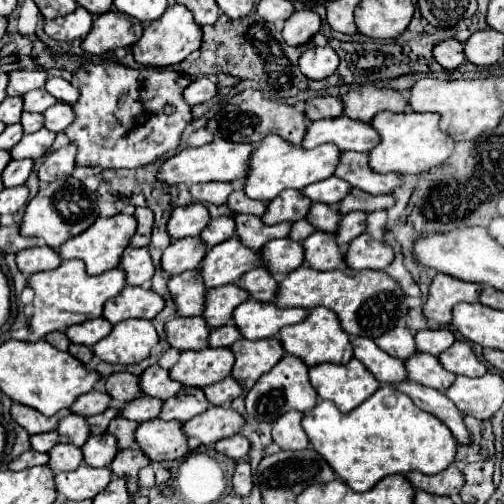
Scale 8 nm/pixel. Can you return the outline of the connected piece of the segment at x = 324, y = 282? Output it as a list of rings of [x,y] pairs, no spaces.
[[[310,266],[296,268],[284,280],[280,280],[276,306],[280,308],[298,306],[306,310],[326,306],[338,314],[342,328],[350,336],[366,336],[372,340],[380,338],[384,332],[396,326],[406,326],[410,310],[406,304],[404,290],[384,270],[352,270],[348,266],[330,272],[312,270]]]

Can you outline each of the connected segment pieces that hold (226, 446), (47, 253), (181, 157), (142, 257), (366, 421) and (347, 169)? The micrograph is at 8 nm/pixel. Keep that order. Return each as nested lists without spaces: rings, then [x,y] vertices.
[[[234,434],[234,436],[230,436],[230,438],[224,438],[224,440],[216,442],[214,448],[216,448],[220,454],[224,454],[224,456],[230,456],[230,458],[234,458],[234,460],[242,460],[242,458],[248,456],[252,444],[250,444],[250,440],[248,440],[246,436]]]
[[[42,244],[34,248],[26,248],[16,254],[16,264],[22,274],[34,274],[34,272],[44,272],[44,270],[54,270],[62,262],[58,250]]]
[[[214,140],[200,148],[186,148],[174,154],[170,160],[162,164],[162,170],[158,174],[160,182],[168,184],[198,184],[198,182],[234,182],[244,180],[248,176],[248,164],[250,156],[254,152],[252,144],[236,144],[232,140]]]
[[[128,248],[120,260],[120,268],[132,286],[148,286],[154,276],[154,262],[146,248]]]
[[[388,384],[380,386],[376,394],[372,394],[366,402],[362,402],[348,414],[342,414],[334,402],[320,400],[318,406],[312,408],[312,412],[304,414],[302,428],[308,434],[316,452],[320,452],[320,456],[324,456],[324,460],[332,466],[336,476],[356,492],[366,492],[374,488],[384,476],[390,474],[406,474],[410,470],[418,470],[422,474],[442,472],[454,462],[456,456],[456,440],[448,426],[430,412],[420,410],[406,394]]]
[[[342,152],[340,168],[336,168],[334,174],[342,180],[348,180],[354,188],[360,188],[374,196],[392,194],[402,184],[402,176],[396,172],[374,172],[368,164],[366,152]]]

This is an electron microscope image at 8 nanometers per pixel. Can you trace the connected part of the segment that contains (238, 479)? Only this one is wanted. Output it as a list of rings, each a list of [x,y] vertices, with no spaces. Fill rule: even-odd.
[[[240,462],[236,466],[232,482],[234,482],[234,492],[238,496],[244,498],[244,496],[250,494],[250,490],[252,490],[252,472],[250,472],[250,464],[248,462]]]

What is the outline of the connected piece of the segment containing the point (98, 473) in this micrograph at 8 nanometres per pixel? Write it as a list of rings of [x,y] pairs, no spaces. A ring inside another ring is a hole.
[[[82,464],[72,472],[58,472],[56,490],[64,494],[68,500],[86,500],[106,490],[110,480],[110,468],[90,468],[88,464]]]

